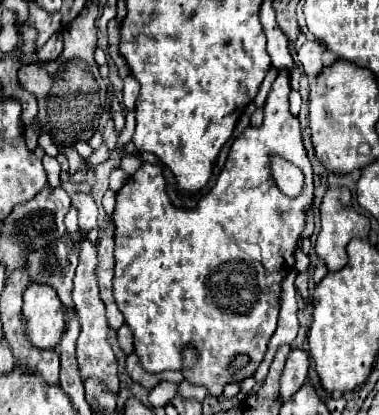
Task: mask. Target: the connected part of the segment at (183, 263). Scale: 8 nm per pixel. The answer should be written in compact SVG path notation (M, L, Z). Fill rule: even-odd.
M281 71L279 77L275 79L267 101L265 101L265 119L261 127L247 127L243 131L243 135L239 139L235 139L229 157L225 161L225 167L221 169L221 175L217 179L217 183L213 185L213 189L199 201L199 205L195 209L177 209L171 205L171 199L165 191L165 177L161 175L161 167L159 165L149 165L143 163L141 169L129 177L129 181L123 185L123 189L117 193L117 205L115 205L115 213L113 213L113 223L115 223L115 277L113 277L113 297L115 303L119 307L119 311L125 317L125 323L131 327L133 337L135 337L135 353L139 355L139 361L143 365L145 371L149 373L161 373L161 371L181 371L183 377L189 383L195 385L203 385L207 387L207 391L211 395L221 395L223 387L227 383L241 383L245 377L251 377L255 373L255 369L261 365L265 351L267 351L267 343L271 339L271 335L275 333L277 327L277 317L279 317L279 297L281 297L281 281L293 271L295 265L295 249L297 249L297 239L305 227L305 213L303 209L313 201L313 169L311 169L311 161L305 153L303 141L301 141L301 131L299 131L299 119L295 119L289 111L289 75L287 71ZM271 155L281 155L283 159L295 163L303 175L303 191L297 197L289 197L285 193L281 193L273 181L271 169L269 169L269 157ZM185 347L193 347L197 351L197 363L189 369L183 369L183 349ZM237 355L247 355L249 361L245 367L241 369L231 369L231 363Z

